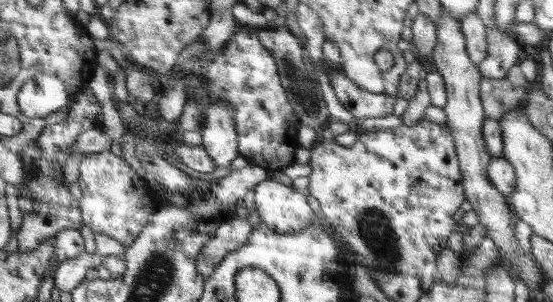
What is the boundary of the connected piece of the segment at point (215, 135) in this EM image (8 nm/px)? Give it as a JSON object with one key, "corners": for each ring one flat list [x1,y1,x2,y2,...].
{"corners":[[227,101,211,103,205,111,202,145,215,167,229,167,238,151,238,134,234,125,235,109]]}

